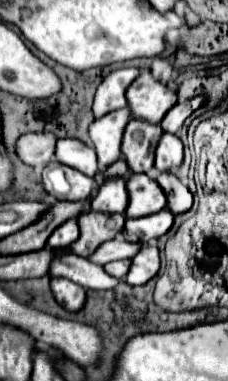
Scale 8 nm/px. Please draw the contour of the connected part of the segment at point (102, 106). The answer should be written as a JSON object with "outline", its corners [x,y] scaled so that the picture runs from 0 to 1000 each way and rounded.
{"outline":[[[526,178],[482,189],[447,220],[421,236],[421,257],[412,257],[412,310],[439,310],[491,289],[518,289],[535,278],[553,278],[553,231],[596,210],[596,199],[614,194],[605,178]]]}

